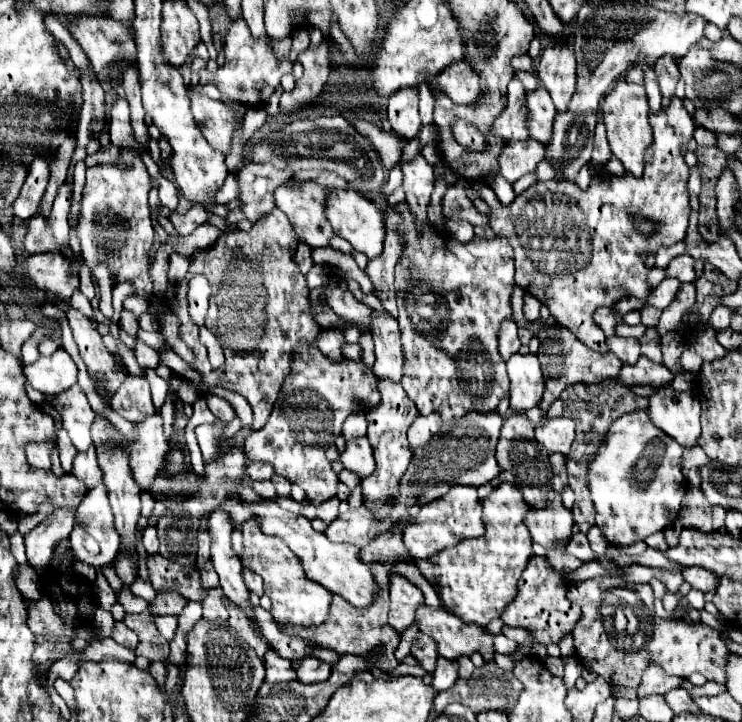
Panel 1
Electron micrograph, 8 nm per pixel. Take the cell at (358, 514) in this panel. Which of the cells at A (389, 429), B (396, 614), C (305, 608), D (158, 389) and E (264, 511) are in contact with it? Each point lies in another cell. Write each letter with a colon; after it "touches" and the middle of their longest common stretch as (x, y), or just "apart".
A: touches (368, 509)
B: apart
C: apart
D: apart
E: touches (340, 542)

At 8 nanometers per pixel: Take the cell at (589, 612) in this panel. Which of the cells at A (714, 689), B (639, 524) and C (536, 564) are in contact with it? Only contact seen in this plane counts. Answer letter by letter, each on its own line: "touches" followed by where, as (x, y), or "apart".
A: touches (715, 681)
B: apart
C: touches (575, 605)

